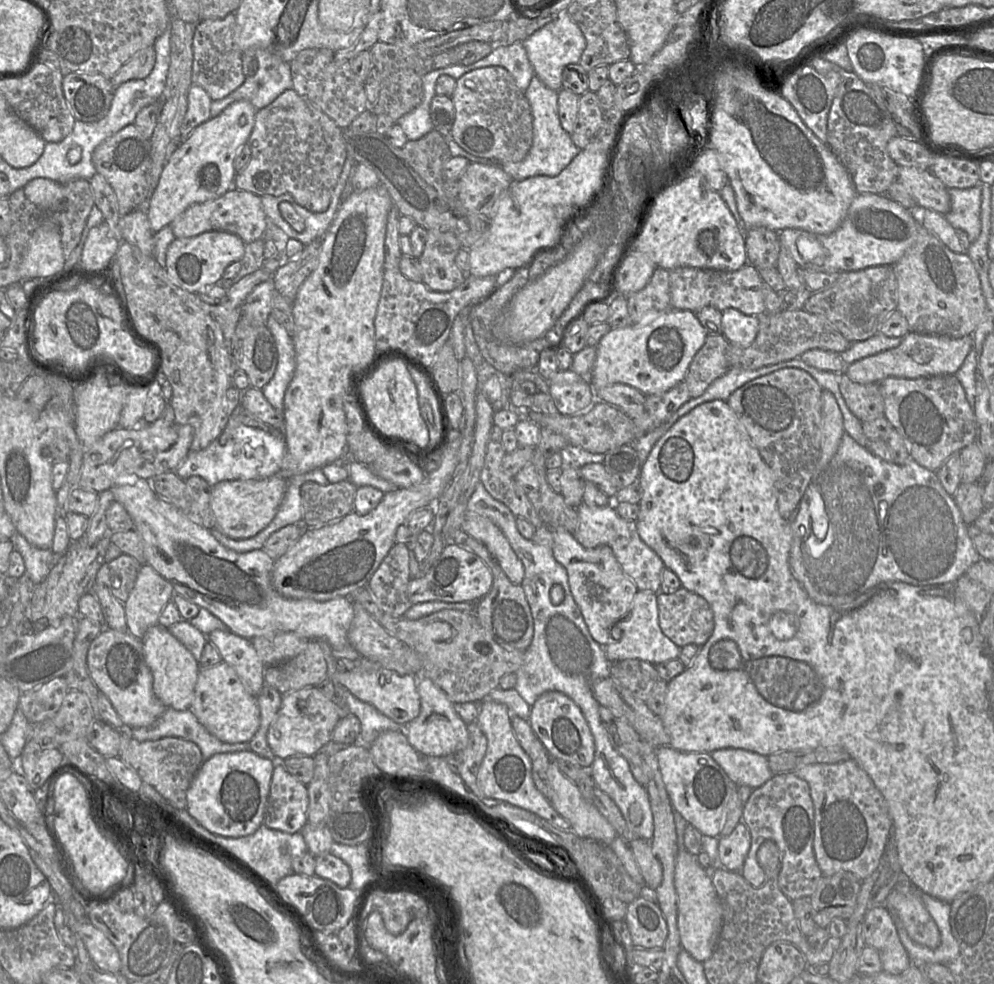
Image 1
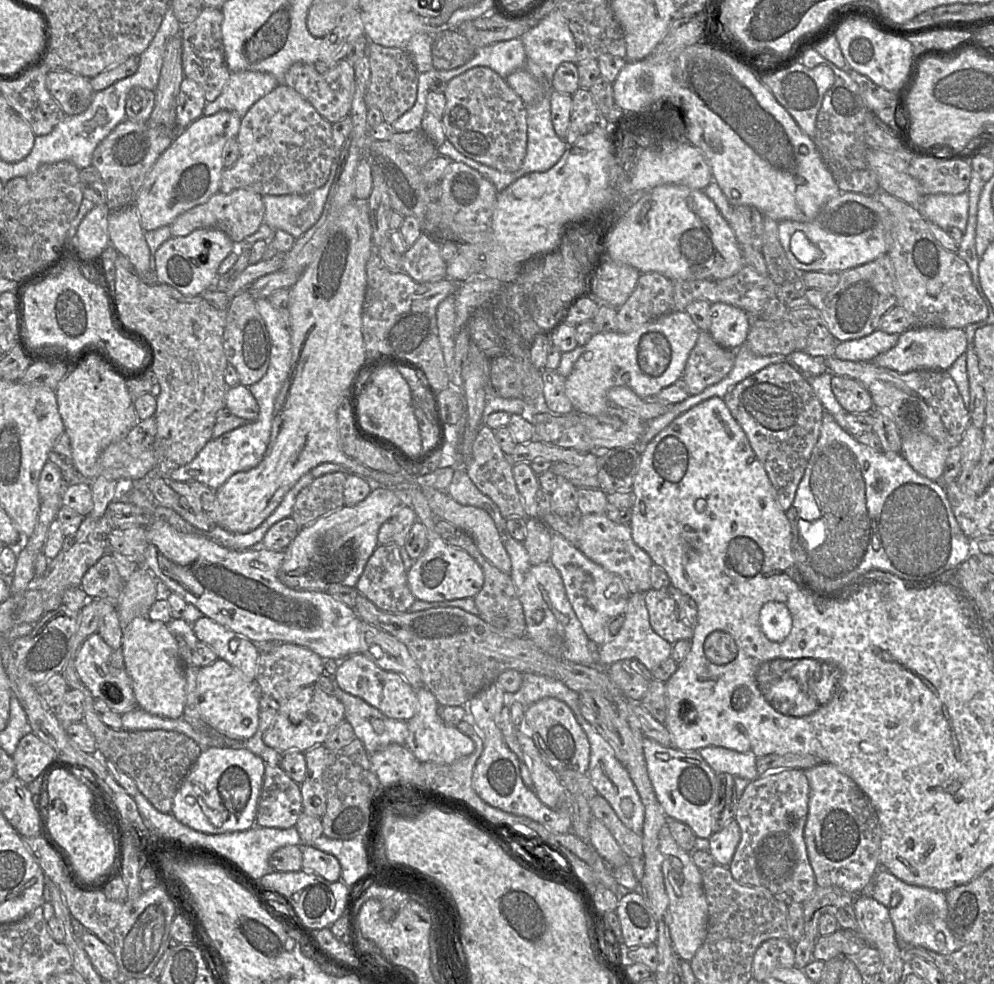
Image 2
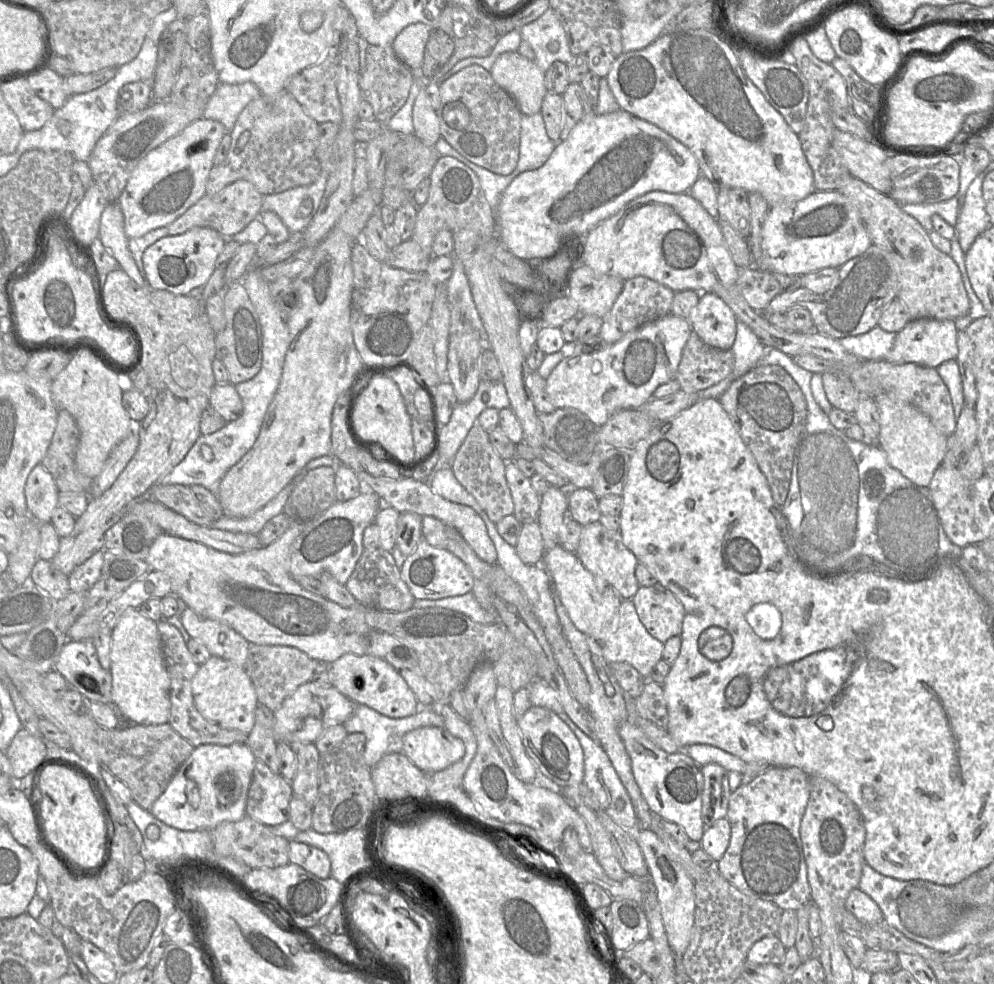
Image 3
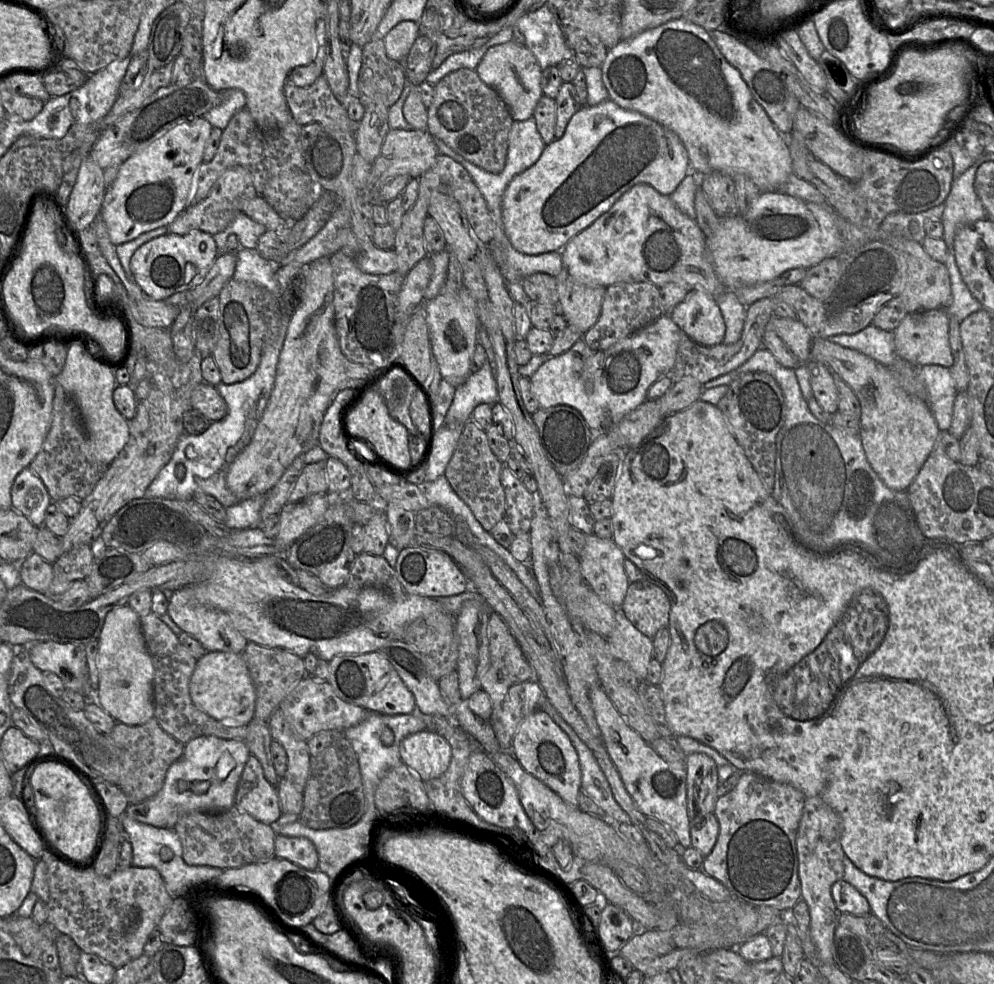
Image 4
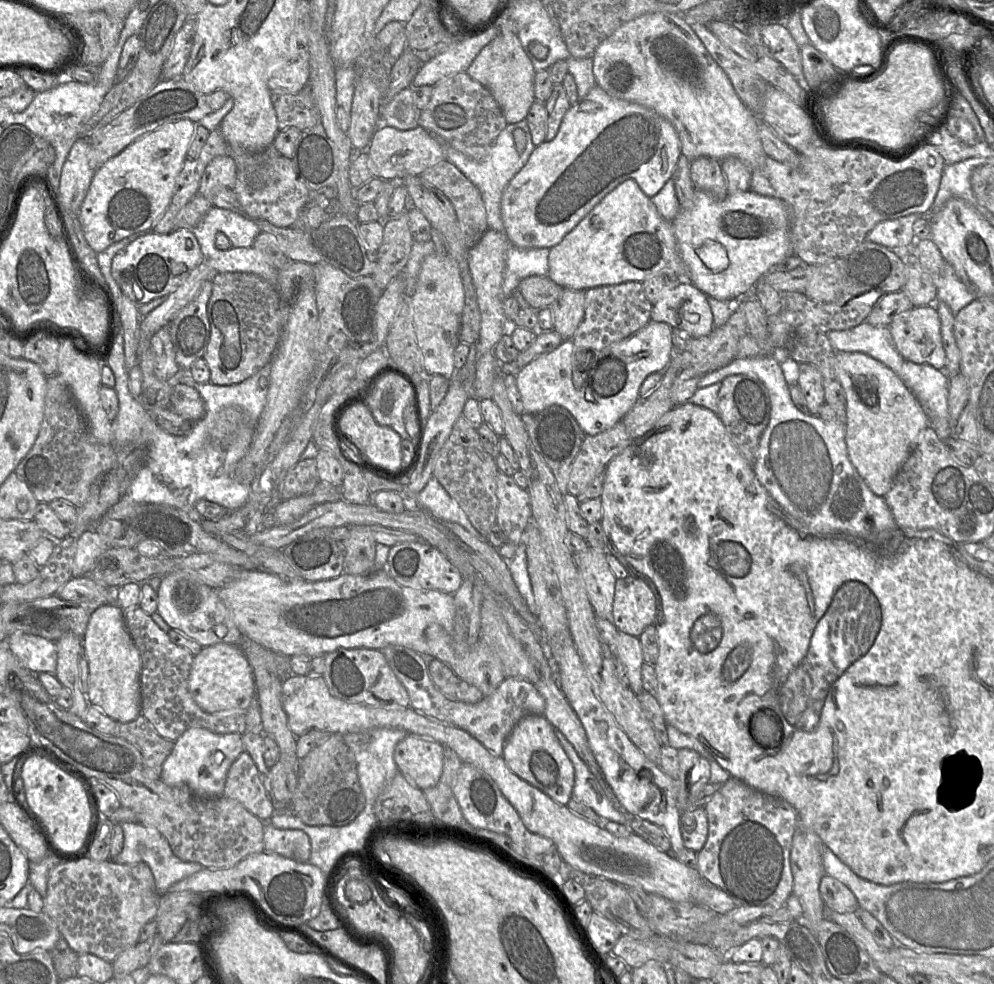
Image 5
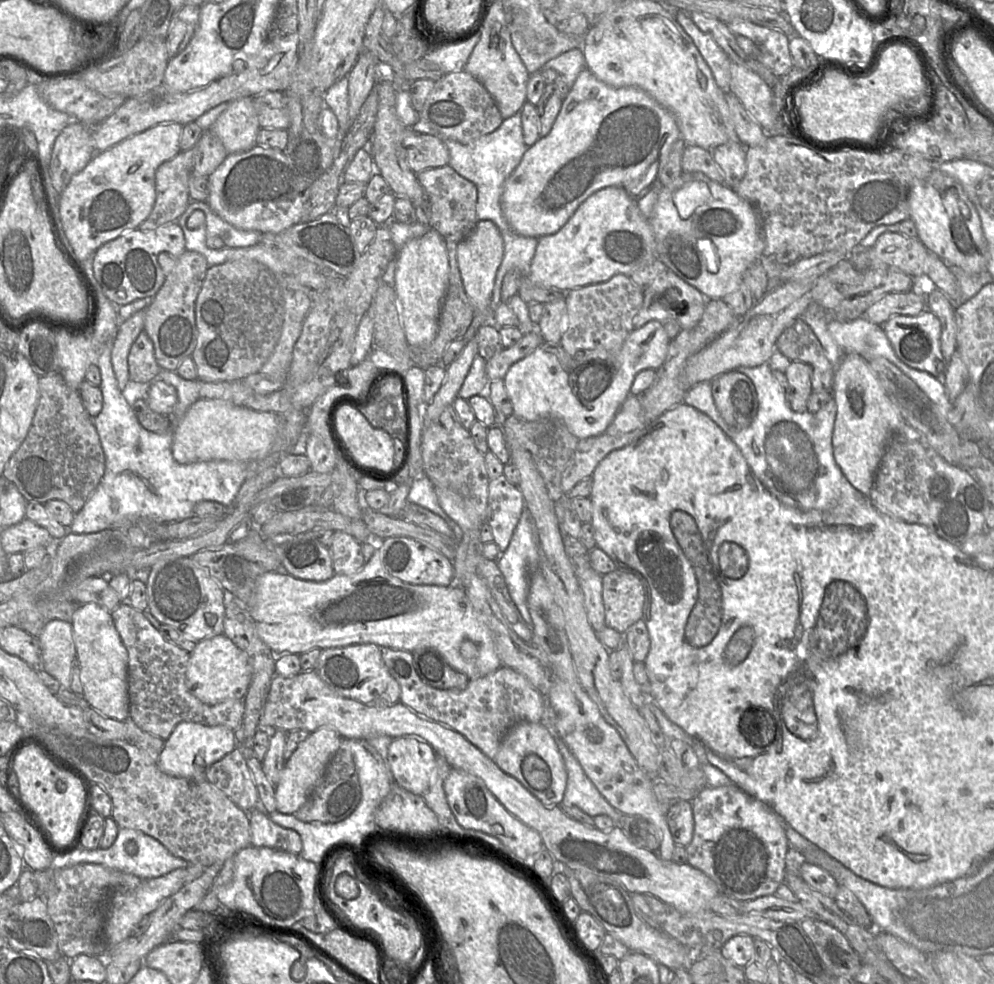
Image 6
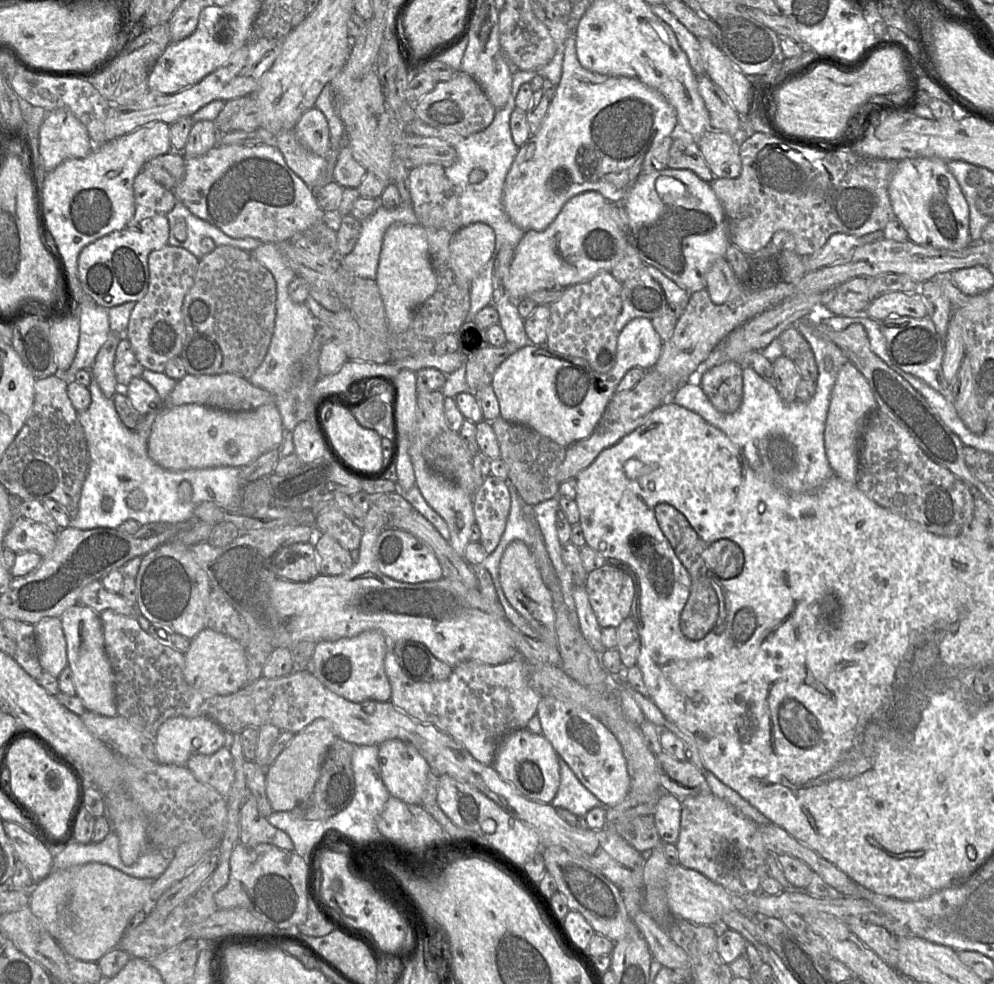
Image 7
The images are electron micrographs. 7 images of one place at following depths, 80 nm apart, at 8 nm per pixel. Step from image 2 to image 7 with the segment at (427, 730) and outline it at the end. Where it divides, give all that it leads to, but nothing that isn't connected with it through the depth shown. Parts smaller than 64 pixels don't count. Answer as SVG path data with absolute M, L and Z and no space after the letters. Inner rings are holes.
M388 740L379 745L381 776L389 794L408 804L420 804L430 767L411 744Z

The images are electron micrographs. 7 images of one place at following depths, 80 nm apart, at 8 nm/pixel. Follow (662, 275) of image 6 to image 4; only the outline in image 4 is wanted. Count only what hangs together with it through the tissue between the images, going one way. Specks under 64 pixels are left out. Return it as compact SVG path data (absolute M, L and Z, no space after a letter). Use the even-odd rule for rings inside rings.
M690 289L685 299L668 313L681 332L698 344L721 344L725 322L714 297L704 290Z

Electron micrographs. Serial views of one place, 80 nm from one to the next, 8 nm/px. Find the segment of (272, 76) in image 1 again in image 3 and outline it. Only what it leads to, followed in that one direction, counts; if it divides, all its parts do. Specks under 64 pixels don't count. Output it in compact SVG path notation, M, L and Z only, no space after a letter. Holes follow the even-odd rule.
M252 82L220 83L209 98L202 118L219 121L230 131L247 104L260 96L260 90Z

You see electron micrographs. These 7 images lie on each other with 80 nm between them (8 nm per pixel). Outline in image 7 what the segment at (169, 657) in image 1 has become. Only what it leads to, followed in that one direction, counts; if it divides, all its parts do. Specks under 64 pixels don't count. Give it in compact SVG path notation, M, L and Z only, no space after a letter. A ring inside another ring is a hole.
M79 605L68 609L61 617L67 642L68 667L73 674L76 695L82 700L86 711L106 717L117 716L114 673L105 650L103 626L99 613Z

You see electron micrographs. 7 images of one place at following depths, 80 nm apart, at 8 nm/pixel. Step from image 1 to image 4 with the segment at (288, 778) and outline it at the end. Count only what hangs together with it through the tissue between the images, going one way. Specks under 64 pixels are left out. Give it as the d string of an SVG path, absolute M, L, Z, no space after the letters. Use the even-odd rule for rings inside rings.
M253 755L243 769L234 807L268 825L282 815L277 788L266 780L261 763Z

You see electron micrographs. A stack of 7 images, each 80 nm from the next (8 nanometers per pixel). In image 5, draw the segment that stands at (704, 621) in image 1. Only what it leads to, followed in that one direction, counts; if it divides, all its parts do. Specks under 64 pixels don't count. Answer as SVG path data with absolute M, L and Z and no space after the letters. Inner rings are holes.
M631 573L625 578L617 578L610 619L618 631L639 637L648 626L655 624L657 616L656 595L642 577Z

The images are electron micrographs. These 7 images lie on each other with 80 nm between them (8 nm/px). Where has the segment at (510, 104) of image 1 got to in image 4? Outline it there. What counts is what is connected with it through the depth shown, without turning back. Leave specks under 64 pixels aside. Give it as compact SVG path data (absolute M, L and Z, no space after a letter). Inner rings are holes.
M465 68L445 76L435 85L434 99L427 109L427 131L434 138L440 138L460 156L488 172L503 171L507 159L509 134L514 120L499 94L481 80L476 70Z

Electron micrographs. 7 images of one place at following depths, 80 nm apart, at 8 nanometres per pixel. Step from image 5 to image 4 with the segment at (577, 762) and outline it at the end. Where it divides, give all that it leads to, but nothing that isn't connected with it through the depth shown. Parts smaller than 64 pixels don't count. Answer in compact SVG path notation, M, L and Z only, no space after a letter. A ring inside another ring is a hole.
M545 697L543 699L542 709L568 735L578 754L581 770L581 792L584 792L593 799L612 823L630 823L629 816L616 802L610 785L592 751L565 722L559 712L546 701Z

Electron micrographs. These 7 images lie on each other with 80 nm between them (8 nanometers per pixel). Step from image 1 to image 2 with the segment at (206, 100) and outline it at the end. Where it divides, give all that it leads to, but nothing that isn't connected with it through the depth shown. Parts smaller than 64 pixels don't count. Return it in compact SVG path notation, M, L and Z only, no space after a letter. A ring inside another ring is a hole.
M185 77L177 96L176 127L183 130L201 118L206 103L203 89L196 82Z

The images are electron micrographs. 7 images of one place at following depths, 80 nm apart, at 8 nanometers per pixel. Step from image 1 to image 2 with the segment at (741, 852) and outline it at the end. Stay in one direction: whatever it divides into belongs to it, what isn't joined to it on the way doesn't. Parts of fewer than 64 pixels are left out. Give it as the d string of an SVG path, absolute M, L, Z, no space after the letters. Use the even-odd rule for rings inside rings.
M734 819L725 826L714 832L709 838L709 853L716 864L728 867L741 838L740 827Z

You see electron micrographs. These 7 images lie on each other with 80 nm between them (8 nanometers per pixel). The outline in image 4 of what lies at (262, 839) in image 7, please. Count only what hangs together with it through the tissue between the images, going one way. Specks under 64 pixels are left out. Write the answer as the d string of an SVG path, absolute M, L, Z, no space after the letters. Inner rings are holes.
M276 835L275 857L288 860L306 870L318 870L318 853L314 844L304 837Z

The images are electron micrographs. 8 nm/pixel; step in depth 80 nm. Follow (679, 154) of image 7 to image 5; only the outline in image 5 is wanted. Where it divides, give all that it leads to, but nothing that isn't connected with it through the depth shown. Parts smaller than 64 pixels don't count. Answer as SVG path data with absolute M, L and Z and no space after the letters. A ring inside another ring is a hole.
M699 157L690 161L689 169L696 189L706 192L719 202L728 197L728 180L719 160Z

